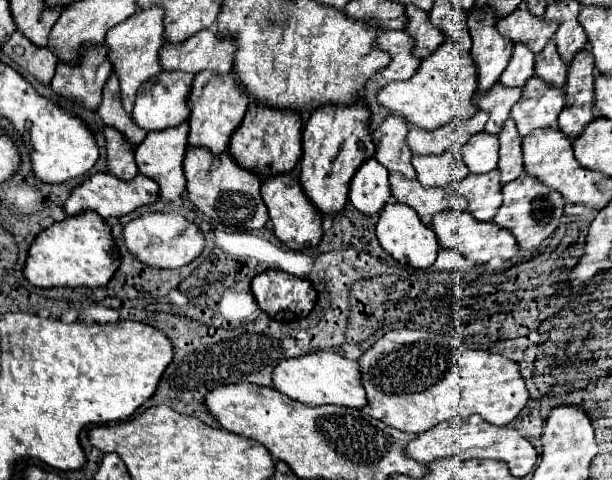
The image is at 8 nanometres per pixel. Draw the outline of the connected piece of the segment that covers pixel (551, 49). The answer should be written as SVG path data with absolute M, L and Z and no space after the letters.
M550 42L538 56L536 56L536 76L544 80L550 88L564 88L566 84L566 66L556 52L556 44Z

